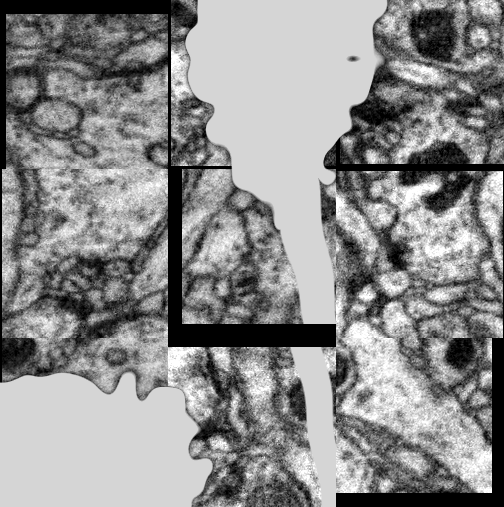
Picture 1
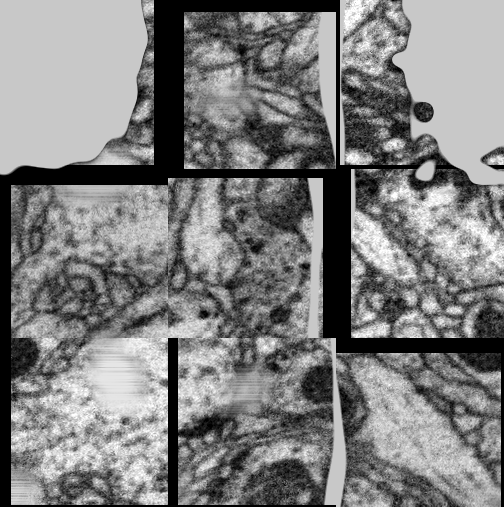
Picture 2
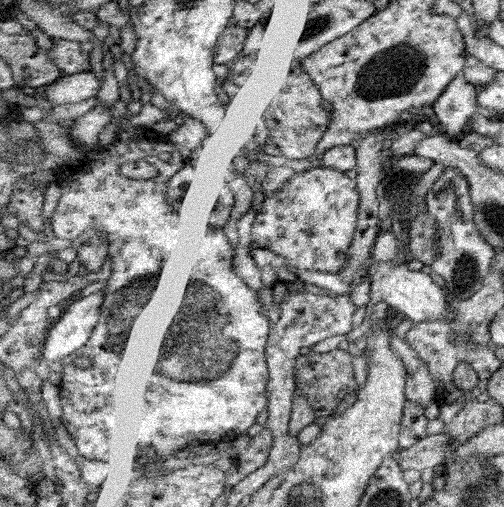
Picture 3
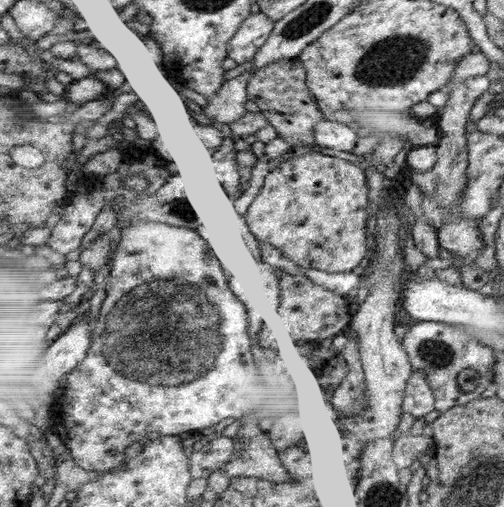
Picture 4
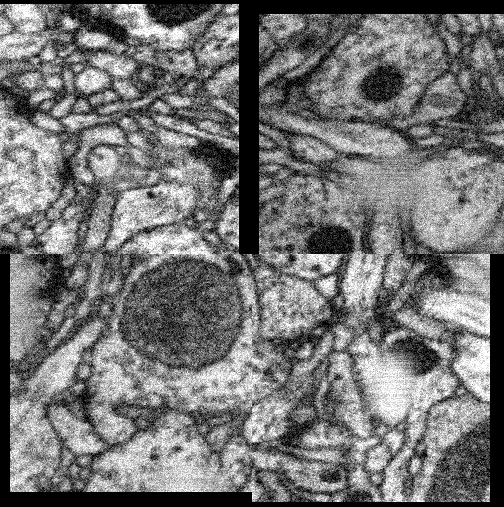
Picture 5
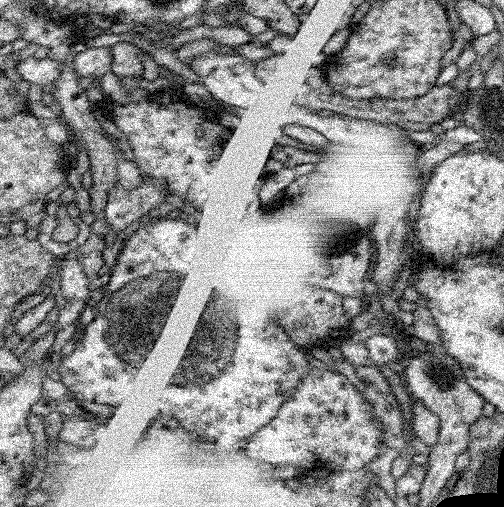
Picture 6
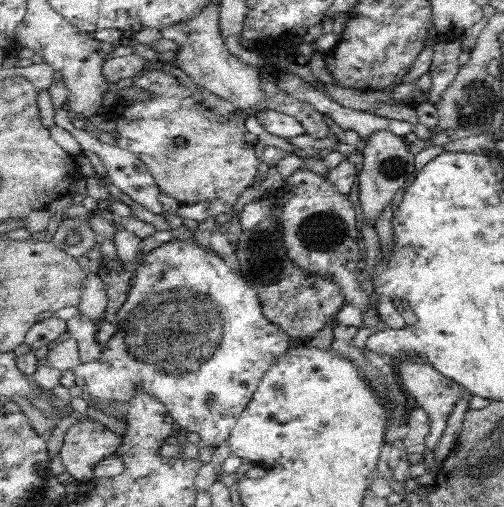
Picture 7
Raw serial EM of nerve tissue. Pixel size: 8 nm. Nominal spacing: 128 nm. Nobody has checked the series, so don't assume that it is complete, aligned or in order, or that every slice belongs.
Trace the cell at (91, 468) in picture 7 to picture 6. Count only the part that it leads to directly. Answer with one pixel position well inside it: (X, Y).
(79, 431)

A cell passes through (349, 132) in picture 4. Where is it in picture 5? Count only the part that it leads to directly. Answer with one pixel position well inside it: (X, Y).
(306, 147)

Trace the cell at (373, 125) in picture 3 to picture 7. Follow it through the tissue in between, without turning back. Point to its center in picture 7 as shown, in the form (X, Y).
(384, 35)

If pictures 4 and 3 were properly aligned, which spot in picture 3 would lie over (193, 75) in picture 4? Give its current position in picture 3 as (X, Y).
(170, 78)

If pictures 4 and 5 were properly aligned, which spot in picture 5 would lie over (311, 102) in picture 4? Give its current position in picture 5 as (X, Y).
(304, 121)

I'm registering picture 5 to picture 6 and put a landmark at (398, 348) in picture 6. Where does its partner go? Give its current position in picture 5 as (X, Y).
(374, 336)

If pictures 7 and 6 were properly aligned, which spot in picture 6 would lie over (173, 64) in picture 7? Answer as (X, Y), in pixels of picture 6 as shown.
(156, 54)

